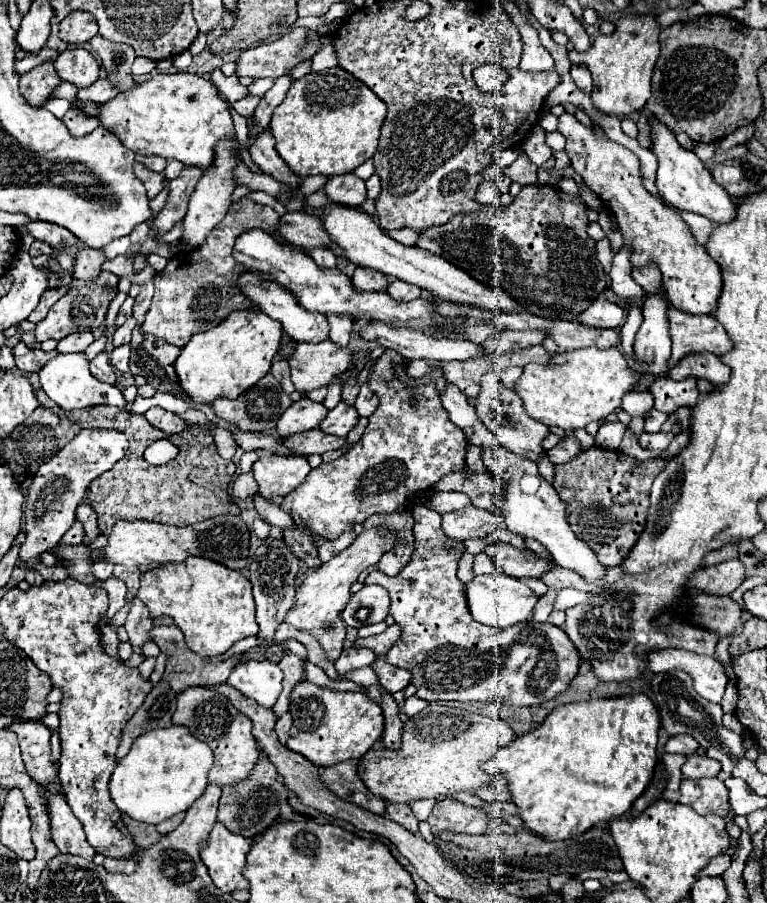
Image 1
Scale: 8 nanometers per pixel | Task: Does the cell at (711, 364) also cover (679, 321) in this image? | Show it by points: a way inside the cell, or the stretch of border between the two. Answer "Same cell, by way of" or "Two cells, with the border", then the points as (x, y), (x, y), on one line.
Two cells, with the border (672, 368), (675, 368), (686, 356), (701, 354), (702, 352), (709, 352), (721, 357)

